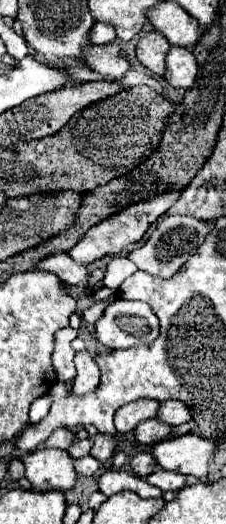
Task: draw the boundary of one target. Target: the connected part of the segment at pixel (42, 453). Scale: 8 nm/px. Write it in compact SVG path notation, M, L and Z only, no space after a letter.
M39 448L21 458L25 464L25 478L35 490L67 490L75 484L77 472L73 458L65 450Z

